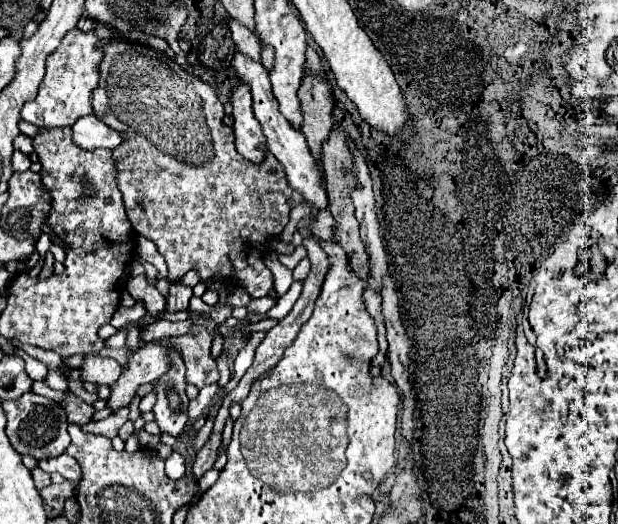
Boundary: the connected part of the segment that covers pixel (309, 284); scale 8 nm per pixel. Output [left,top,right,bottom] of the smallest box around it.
[193,239,329,477]

